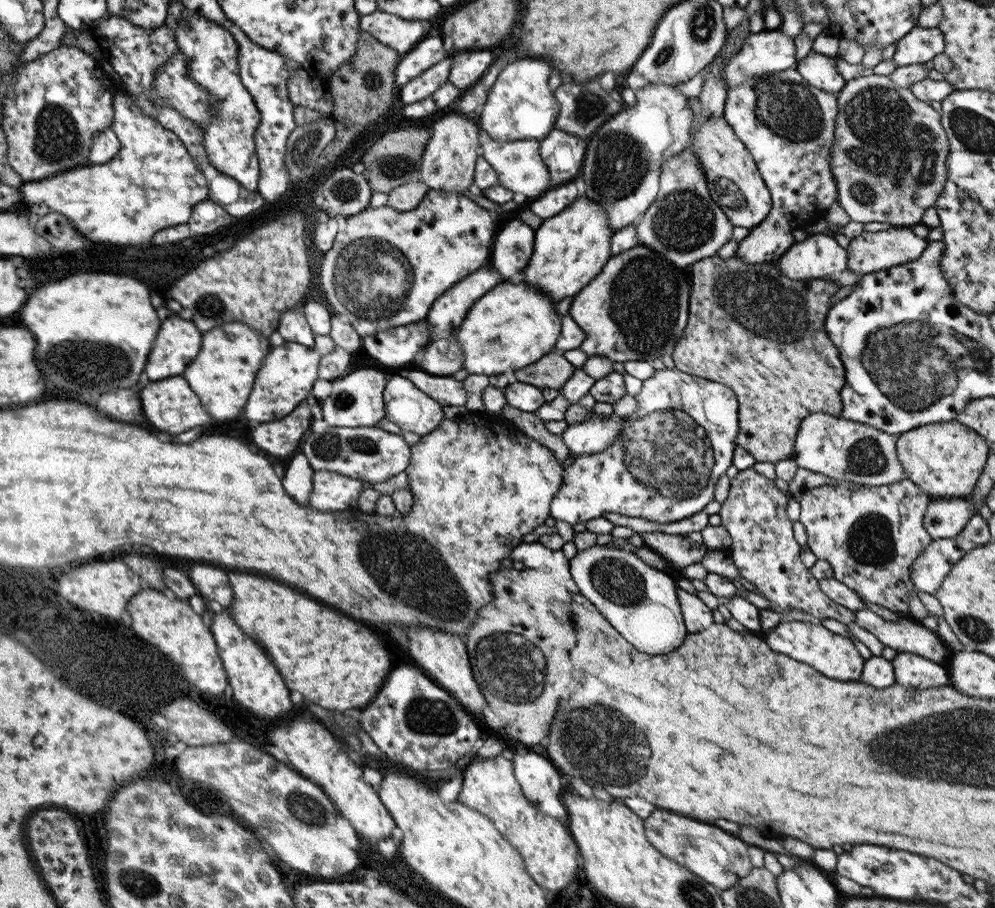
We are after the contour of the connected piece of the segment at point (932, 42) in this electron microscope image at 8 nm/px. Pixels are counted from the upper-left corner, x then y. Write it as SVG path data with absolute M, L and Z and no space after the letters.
M916 26L896 43L892 60L898 67L909 64L925 64L944 52L945 38L938 27Z

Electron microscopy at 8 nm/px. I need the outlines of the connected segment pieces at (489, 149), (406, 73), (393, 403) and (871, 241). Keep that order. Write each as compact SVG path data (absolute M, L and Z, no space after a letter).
M484 138L481 143L483 157L496 171L499 184L512 192L532 196L535 199L550 188L550 172L546 167L545 160L540 156L539 143L534 140L520 140L502 142Z
M430 35L424 37L410 52L407 52L398 61L395 70L395 84L400 86L408 84L413 78L422 74L428 67L445 59L448 53L444 50L442 36Z
M388 378L383 397L386 417L405 432L430 434L444 419L440 402L416 388L408 378Z
M891 227L888 230L868 232L863 231L860 236L852 238L847 251L847 266L852 272L870 274L877 270L886 270L891 266L900 266L907 262L912 262L920 258L922 252L926 250L928 241L918 238L911 227Z

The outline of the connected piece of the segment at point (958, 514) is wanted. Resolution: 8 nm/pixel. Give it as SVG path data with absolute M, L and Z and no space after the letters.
M937 498L928 503L923 525L933 538L954 538L972 518L969 498Z

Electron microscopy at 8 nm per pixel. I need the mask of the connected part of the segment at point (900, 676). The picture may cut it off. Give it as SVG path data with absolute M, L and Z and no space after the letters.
M908 652L892 660L895 684L908 687L936 688L949 684L949 673L942 665Z

